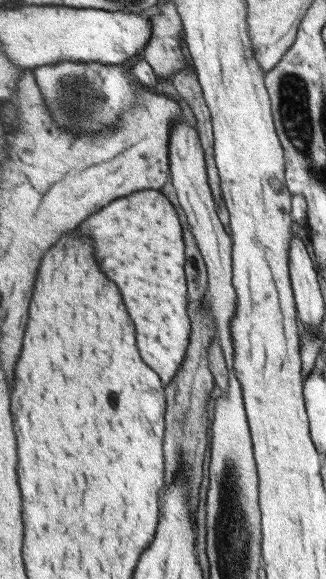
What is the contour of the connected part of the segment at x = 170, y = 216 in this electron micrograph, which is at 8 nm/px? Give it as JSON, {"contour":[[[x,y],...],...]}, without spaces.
{"contour":[[[143,189],[141,193],[119,197],[101,209],[101,213],[89,217],[81,229],[93,237],[93,249],[105,275],[117,281],[121,293],[125,293],[129,317],[137,325],[137,349],[141,349],[141,357],[161,373],[161,381],[167,385],[185,357],[189,319],[185,315],[181,223],[173,205],[163,195],[160,190]]]}

